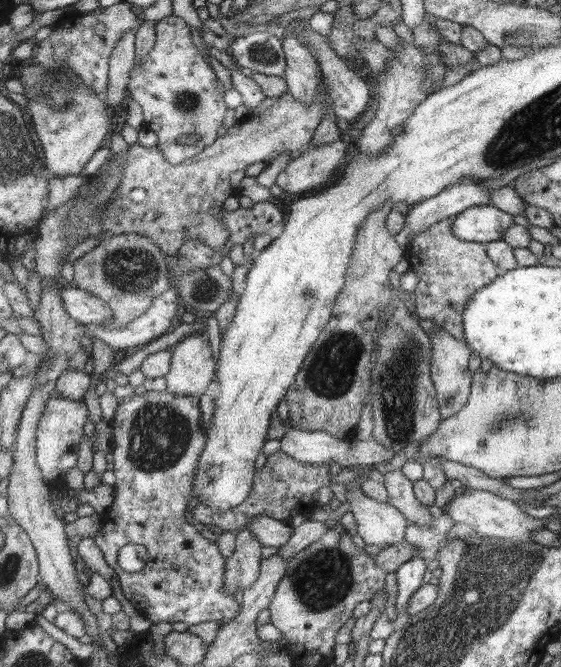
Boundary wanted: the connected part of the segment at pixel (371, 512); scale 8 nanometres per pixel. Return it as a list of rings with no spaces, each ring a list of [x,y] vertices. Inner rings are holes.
[[[353,482],[344,483],[350,502],[350,512],[358,524],[358,535],[365,544],[389,547],[400,544],[406,537],[406,517],[388,502],[376,502],[368,498],[361,487],[353,487]]]

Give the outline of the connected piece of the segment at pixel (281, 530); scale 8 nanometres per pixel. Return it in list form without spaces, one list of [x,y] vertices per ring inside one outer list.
[[[266,515],[250,517],[248,531],[260,541],[263,546],[284,546],[293,534],[293,528],[282,520]]]

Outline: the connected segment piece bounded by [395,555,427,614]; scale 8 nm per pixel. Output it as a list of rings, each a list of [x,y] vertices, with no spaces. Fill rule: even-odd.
[[[420,556],[404,561],[395,571],[398,582],[396,610],[398,614],[407,614],[407,600],[424,585],[424,573],[427,572],[427,562]]]

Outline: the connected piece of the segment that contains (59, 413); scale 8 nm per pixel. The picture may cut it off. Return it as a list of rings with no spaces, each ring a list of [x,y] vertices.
[[[52,397],[45,406],[43,416],[39,420],[37,431],[37,465],[43,472],[44,480],[50,483],[52,480],[60,480],[60,476],[76,467],[76,452],[84,436],[84,422],[88,418],[88,410],[84,401],[70,401],[62,397]]]

